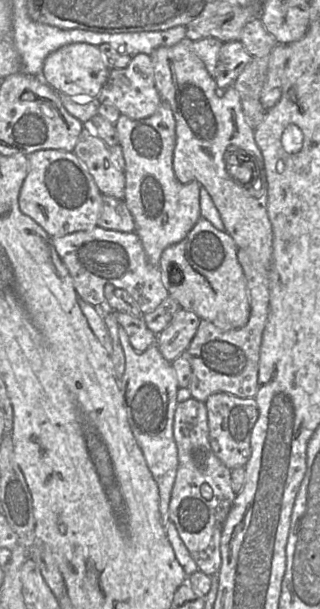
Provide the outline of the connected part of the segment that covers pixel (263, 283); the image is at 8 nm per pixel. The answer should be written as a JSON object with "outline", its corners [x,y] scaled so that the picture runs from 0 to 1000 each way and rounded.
{"outline":[[[744,411],[781,489],[781,519],[766,535],[697,542],[663,529],[628,524],[616,547],[584,578],[594,583],[600,619],[588,635],[600,654],[641,660],[672,645],[709,645],[747,654],[791,654],[806,640],[806,608],[822,545],[844,512],[841,442],[781,425],[763,411]]]}

